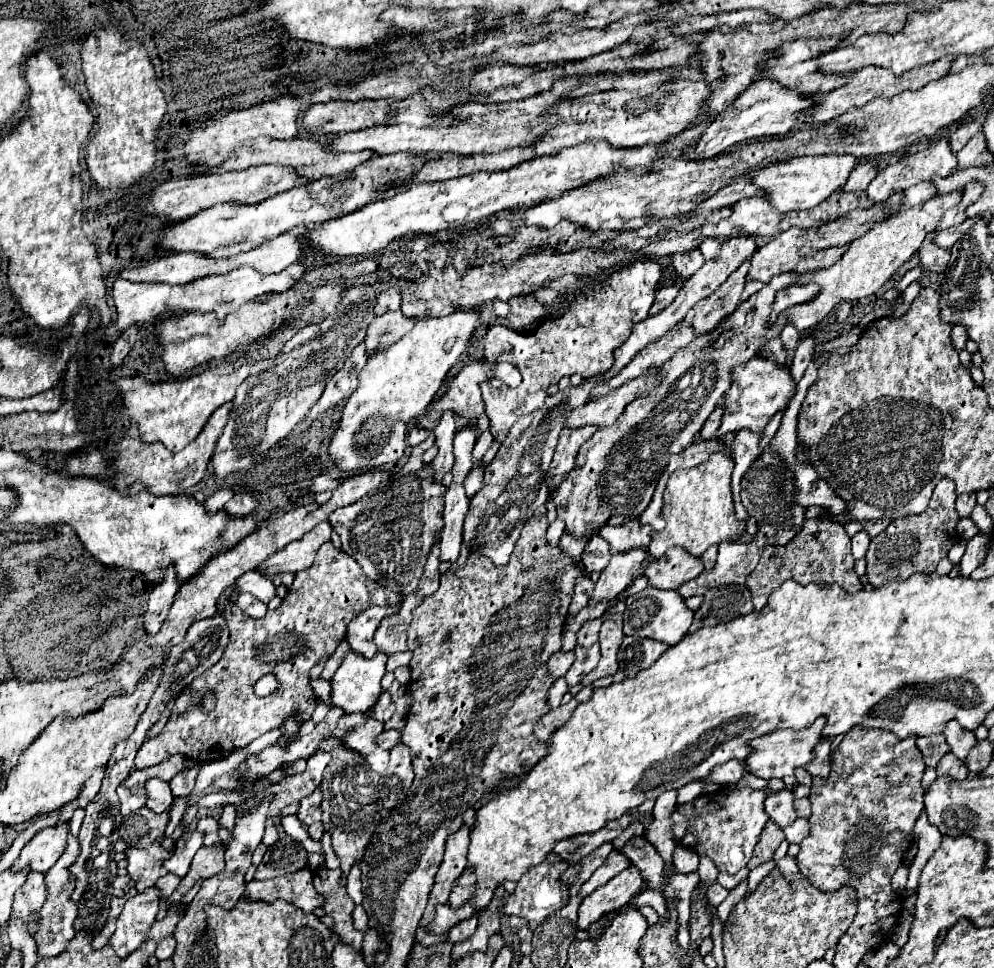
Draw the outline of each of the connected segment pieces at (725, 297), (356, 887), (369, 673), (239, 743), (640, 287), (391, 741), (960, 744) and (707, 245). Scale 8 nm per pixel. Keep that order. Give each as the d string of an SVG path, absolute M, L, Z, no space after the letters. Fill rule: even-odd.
M749 259L735 273L731 273L729 279L721 283L715 293L711 293L709 297L701 299L695 307L691 307L691 311L681 321L683 327L693 327L695 333L703 335L713 331L723 317L733 313L739 305L739 295L743 291L747 269L749 269Z
M356 862L347 876L346 890L356 905L363 901L361 870L359 862Z
M349 651L343 659L341 667L331 679L331 701L335 707L341 707L345 713L367 713L381 695L381 679L385 675L385 653L377 653L375 657L367 659L355 651Z
M331 541L319 547L317 557L319 559L309 569L295 575L281 607L269 611L265 617L253 619L239 611L233 603L225 607L224 618L230 635L223 657L179 695L163 731L141 745L135 757L135 765L139 769L163 763L175 753L183 753L185 757L201 763L221 759L235 747L245 747L269 729L279 727L289 715L297 713L303 721L311 717L317 705L317 701L311 699L311 667L323 657L333 655L337 645L345 639L347 625L359 613L373 605L399 605L403 599L401 593L371 581L357 559L337 549ZM299 637L305 637L307 641L301 653ZM260 657L273 657L273 666L261 662ZM267 673L279 677L279 689L269 697L257 697L253 687L248 687L248 681L254 684ZM208 692L213 693L217 702L213 711L205 713L203 697Z
M649 259L647 261L635 261L629 267L623 267L621 271L615 271L609 277L609 281L597 283L597 279L593 279L595 281L593 285L581 287L581 291L577 293L577 301L569 303L567 311L561 317L543 321L533 333L517 333L513 329L503 327L503 325L491 327L487 337L485 337L485 359L491 361L491 363L507 361L507 363L515 365L523 376L522 383L517 388L510 388L499 380L486 381L481 384L485 413L491 421L489 431L495 437L495 441L501 443L507 437L511 425L521 415L527 415L527 413L531 413L531 411L535 411L537 407L543 405L543 399L547 397L547 387L551 383L557 383L561 377L573 375L573 373L579 373L583 377L595 377L597 373L607 371L613 365L613 351L625 343L625 339L631 333L631 327L635 323L647 319L647 311L653 305L659 279L661 279L661 265L659 263L649 261Z
M387 729L387 731L383 731L383 735L379 737L379 745L383 747L383 749L391 749L393 745L397 745L401 741L401 733L397 731L397 729Z
M949 721L949 723L945 725L945 739L947 739L951 751L953 751L959 759L965 759L967 753L969 753L969 749L977 743L973 731L965 731L963 727L959 727L957 721Z
M705 239L703 245L699 245L699 251L703 253L705 261L711 261L711 259L715 259L715 257L719 255L719 251L721 251L721 243L719 243L717 239Z

